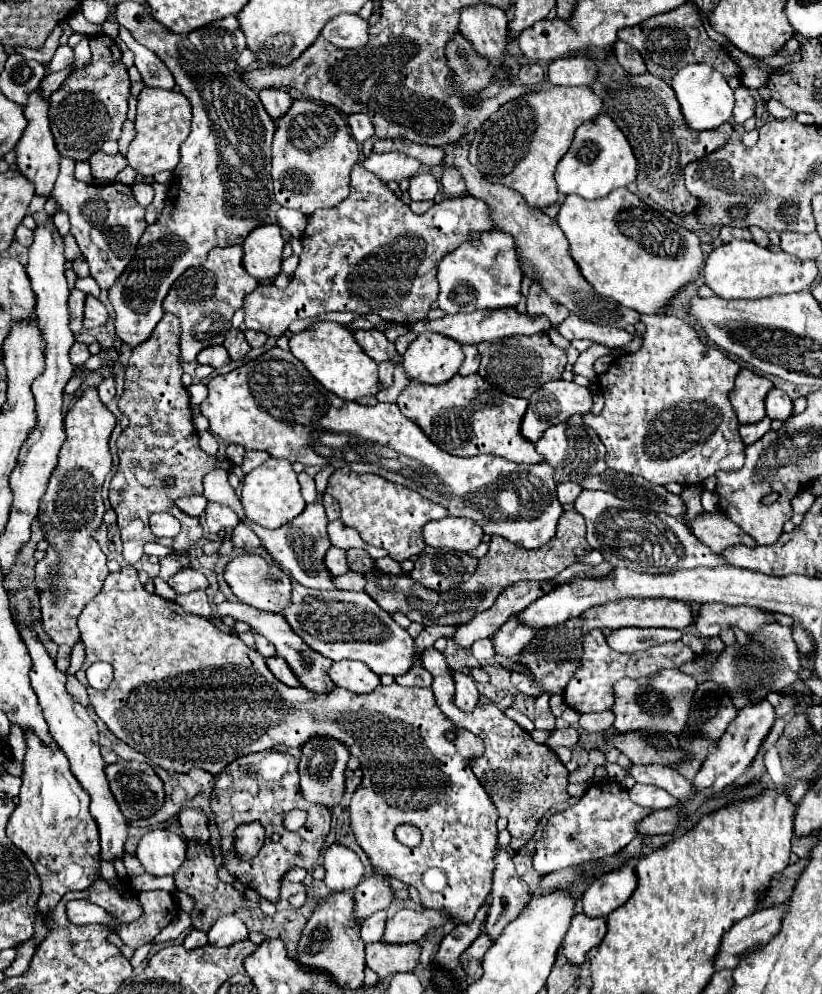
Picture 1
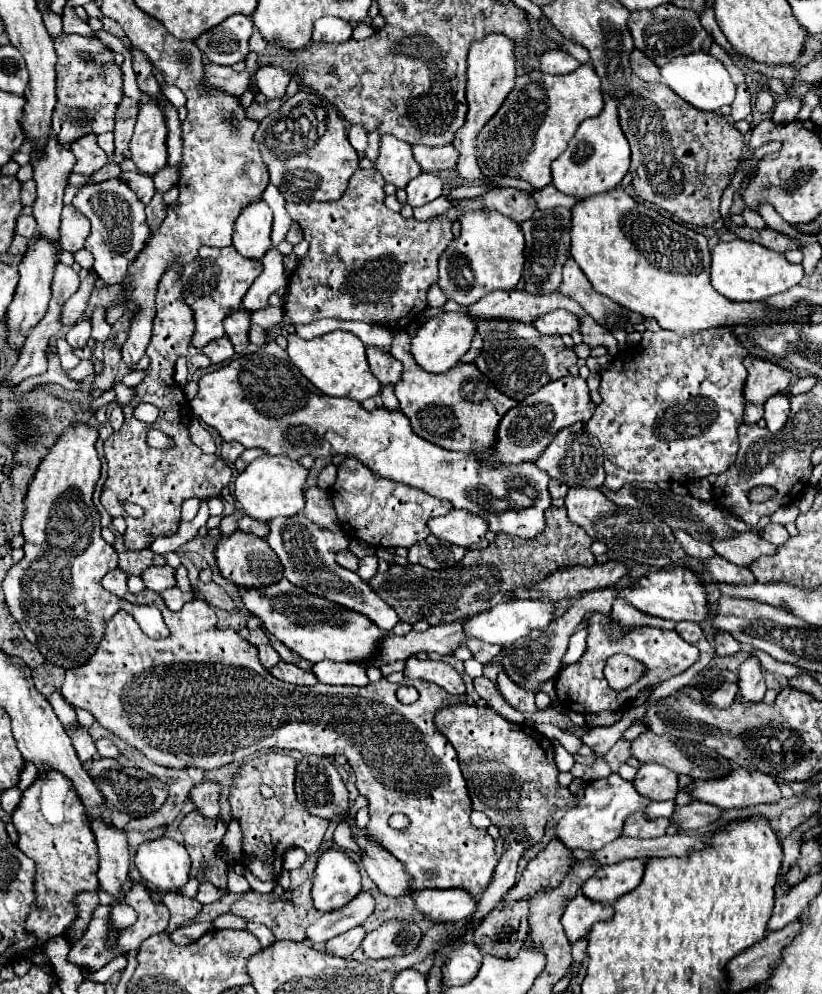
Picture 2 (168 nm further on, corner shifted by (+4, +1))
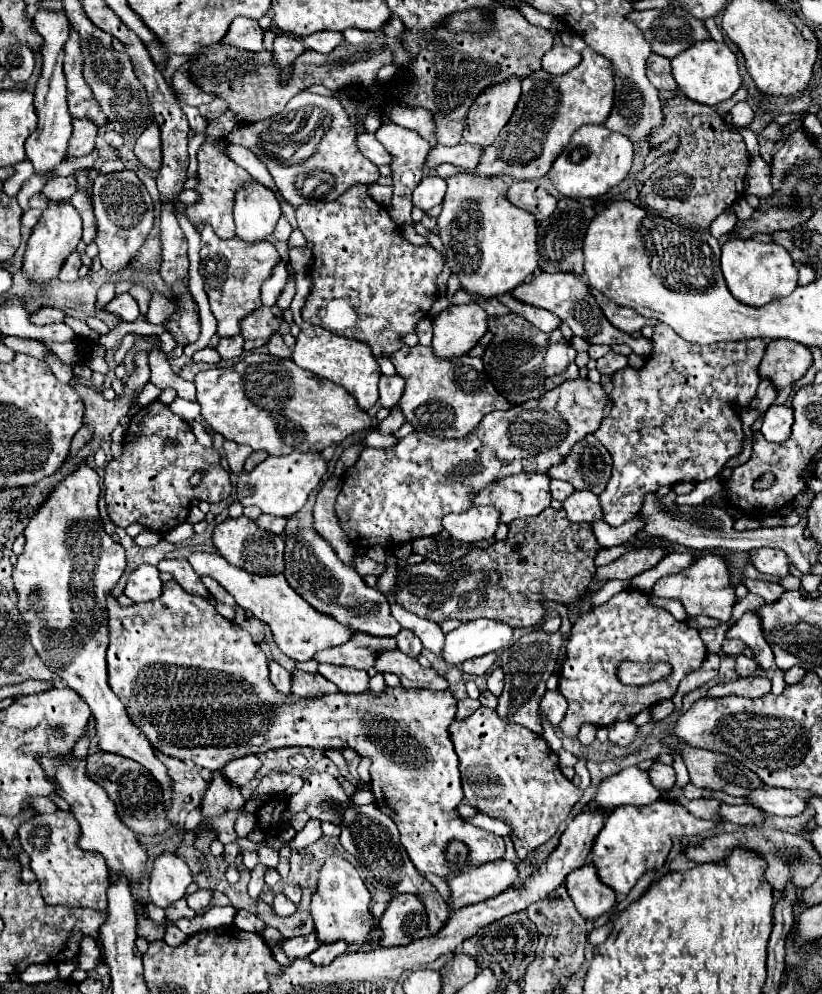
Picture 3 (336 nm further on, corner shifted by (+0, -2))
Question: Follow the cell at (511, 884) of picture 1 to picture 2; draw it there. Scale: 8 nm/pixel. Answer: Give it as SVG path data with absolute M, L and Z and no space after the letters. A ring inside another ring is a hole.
M519 900L513 906L495 906L489 912L489 916L477 926L471 940L479 946L481 954L493 954L499 958L513 958L527 938L527 932L529 932L527 916L529 916L529 902L527 900Z

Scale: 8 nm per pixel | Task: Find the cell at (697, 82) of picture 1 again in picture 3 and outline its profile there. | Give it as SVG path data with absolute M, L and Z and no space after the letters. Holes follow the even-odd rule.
M701 41L693 43L693 47L681 51L673 61L673 77L677 81L679 91L703 105L715 107L721 101L727 101L733 97L733 93L741 87L741 75L737 67L737 55L729 49L725 41Z

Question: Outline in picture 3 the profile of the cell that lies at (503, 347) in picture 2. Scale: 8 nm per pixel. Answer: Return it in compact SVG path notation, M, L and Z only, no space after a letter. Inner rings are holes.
M511 313L505 317L491 317L489 331L493 331L493 341L483 353L485 371L497 391L511 405L519 405L529 399L539 399L563 381L579 377L579 369L575 365L577 351L563 339L559 329L543 333L529 321Z

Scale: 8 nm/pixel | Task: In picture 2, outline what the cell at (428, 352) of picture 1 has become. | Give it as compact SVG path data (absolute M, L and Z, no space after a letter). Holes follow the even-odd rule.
M443 312L431 320L427 320L411 340L411 354L415 362L425 370L433 374L441 374L453 368L461 360L461 356L469 350L471 338L475 334L475 320L471 316L465 316L465 312Z

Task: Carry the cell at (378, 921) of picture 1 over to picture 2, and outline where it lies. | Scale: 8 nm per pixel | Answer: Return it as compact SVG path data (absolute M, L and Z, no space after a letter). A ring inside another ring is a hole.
M363 926L351 928L349 932L345 932L341 936L335 936L333 940L325 942L325 952L335 954L335 956L351 956L361 946L365 934L367 934L367 930Z

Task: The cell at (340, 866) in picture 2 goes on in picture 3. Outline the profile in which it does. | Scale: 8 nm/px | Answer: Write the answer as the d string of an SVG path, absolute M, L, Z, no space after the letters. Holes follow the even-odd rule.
M329 857L321 869L319 875L319 887L311 901L311 915L315 921L317 939L321 943L335 943L345 941L347 945L377 945L381 939L381 929L377 921L377 933L371 933L375 929L375 921L371 915L371 893L365 887L363 879L359 877L357 869L341 859L341 857Z

